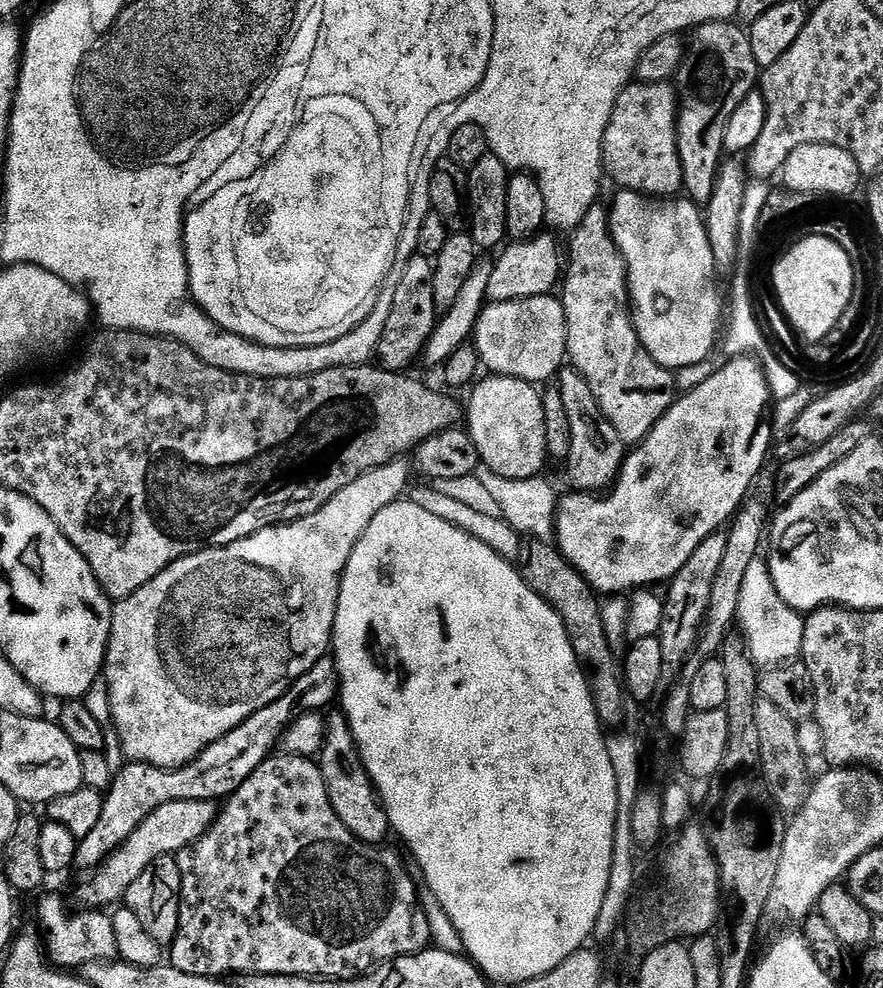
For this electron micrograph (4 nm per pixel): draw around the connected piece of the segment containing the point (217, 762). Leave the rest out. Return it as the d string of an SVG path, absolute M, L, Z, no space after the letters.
M331 655L324 656L310 669L306 674L302 674L302 678L298 678L293 682L286 691L274 702L270 702L266 706L262 706L250 718L243 720L238 727L231 728L228 733L212 744L206 745L200 751L200 755L195 760L185 763L183 766L161 766L156 762L145 762L142 760L132 760L125 763L124 769L113 779L108 788L102 810L102 818L98 820L98 826L94 826L94 830L90 830L90 834L82 837L78 844L78 856L81 860L96 863L103 860L111 852L115 852L130 834L134 834L136 827L148 817L159 804L165 804L171 800L190 800L197 798L198 800L208 800L220 802L232 795L242 786L242 782L246 782L246 778L250 778L250 774L254 774L258 770L258 766L262 766L262 762L273 755L272 748L281 743L284 732L288 725L292 724L296 719L307 712L324 710L338 692L338 673L336 671L336 661Z

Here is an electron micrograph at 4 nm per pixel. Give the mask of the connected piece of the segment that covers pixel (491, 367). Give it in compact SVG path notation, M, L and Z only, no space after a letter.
M555 295L524 296L521 300L501 300L492 302L480 313L480 321L476 323L474 347L479 353L479 363L492 374L502 376L519 376L521 380L541 382L557 375L565 367L570 356L568 343L568 319L563 299Z

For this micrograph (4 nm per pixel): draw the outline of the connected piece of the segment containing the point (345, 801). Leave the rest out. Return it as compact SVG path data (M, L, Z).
M336 710L326 718L327 732L324 735L324 746L318 753L318 763L332 808L338 814L338 818L353 832L359 840L380 842L384 831L389 831L390 825L385 809L374 791L372 777L364 768L364 762L360 758L360 750L356 747L356 740L352 736L352 728L348 725L348 718L343 711Z

